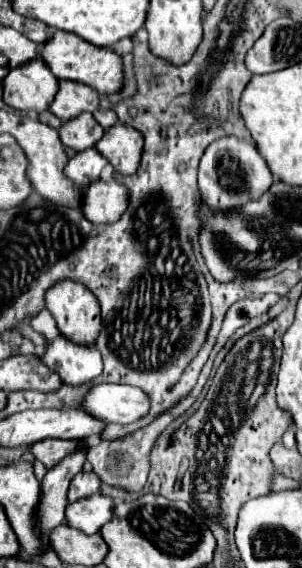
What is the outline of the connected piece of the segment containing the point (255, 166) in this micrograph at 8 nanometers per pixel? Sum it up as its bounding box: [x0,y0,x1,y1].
[198,135,272,209]

